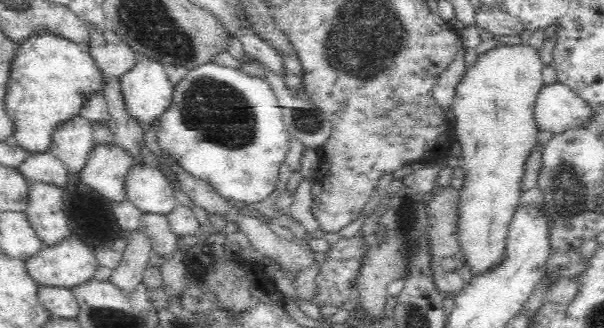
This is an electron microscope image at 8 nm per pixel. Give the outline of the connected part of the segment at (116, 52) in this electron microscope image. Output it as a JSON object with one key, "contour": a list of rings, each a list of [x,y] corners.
{"contour":[[[92,43],[87,49],[106,79],[121,79],[138,65],[134,51],[124,45],[107,43],[105,47]]]}

